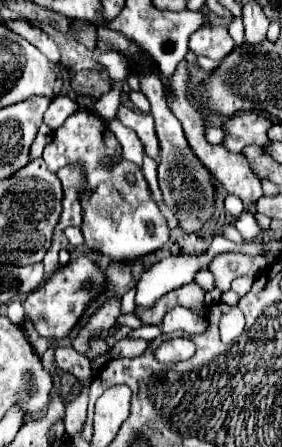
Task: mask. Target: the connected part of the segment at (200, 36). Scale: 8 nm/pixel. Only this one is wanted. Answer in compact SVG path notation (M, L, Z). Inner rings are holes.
M205 24L189 38L189 50L193 54L201 54L213 60L221 60L223 56L227 56L227 52L231 52L233 46L235 42L231 40L227 28L215 24Z

